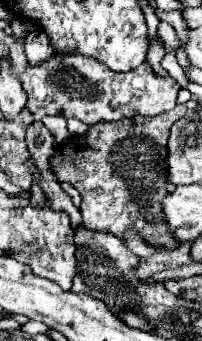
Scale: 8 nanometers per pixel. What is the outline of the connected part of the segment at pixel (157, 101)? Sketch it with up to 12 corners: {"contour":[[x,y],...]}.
{"contour":[[52,54],[28,66],[26,108],[92,126],[158,116],[178,82]]}

